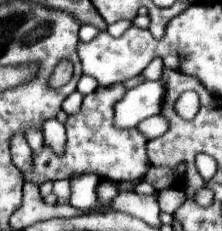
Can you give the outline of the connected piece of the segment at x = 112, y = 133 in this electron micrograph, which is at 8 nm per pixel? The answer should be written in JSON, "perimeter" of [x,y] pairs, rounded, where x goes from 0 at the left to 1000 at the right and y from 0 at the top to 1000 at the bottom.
{"perimeter":[[[559,364],[441,372],[414,407],[378,416],[369,468],[351,494],[315,494],[288,528],[306,606],[279,675],[261,675],[225,632],[189,623],[180,649],[144,658],[144,736],[99,745],[108,788],[144,788],[162,805],[198,788],[252,788],[279,771],[324,771],[351,753],[432,753],[450,779],[495,788],[568,788],[649,762],[676,727],[676,693],[658,667],[667,597],[622,554],[523,554],[514,545],[514,450],[559,416]]]}

